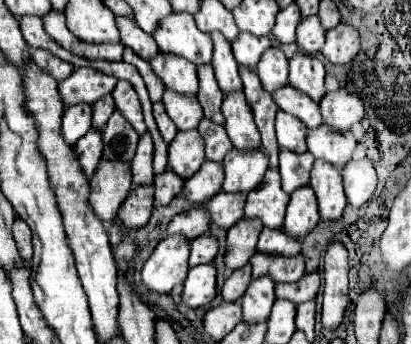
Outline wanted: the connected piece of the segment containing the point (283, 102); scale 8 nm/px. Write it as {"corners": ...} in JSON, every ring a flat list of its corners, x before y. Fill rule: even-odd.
{"corners":[[289,84,283,86,283,90,275,90,273,100,277,102,277,106,283,112,293,114,301,122,305,122,307,128,317,128,323,122,319,104,317,102,311,102,311,98,307,98,307,94,299,94,299,90,295,90]]}

